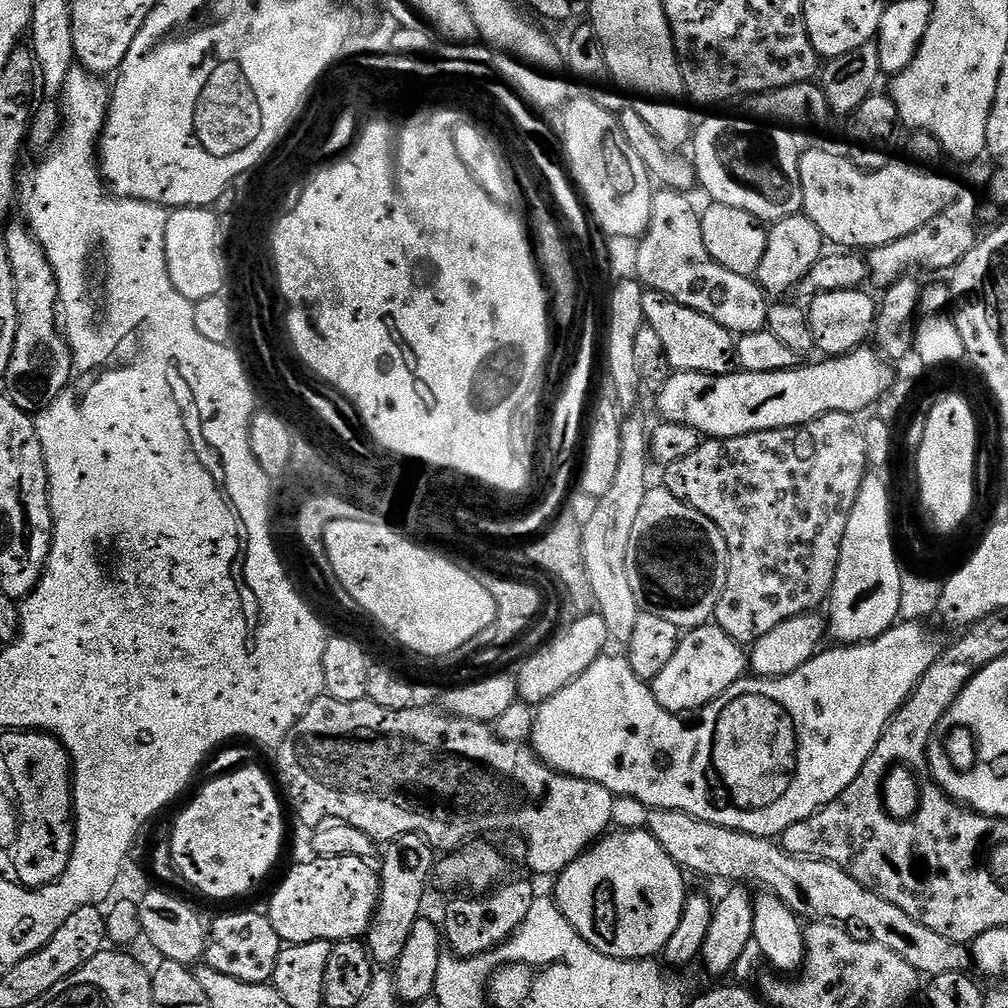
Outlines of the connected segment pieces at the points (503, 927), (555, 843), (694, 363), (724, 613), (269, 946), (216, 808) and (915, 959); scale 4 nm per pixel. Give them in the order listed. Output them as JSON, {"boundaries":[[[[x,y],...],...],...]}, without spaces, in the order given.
{"boundaries":[[[[516,880],[513,884],[504,882],[491,894],[483,898],[452,898],[442,919],[442,936],[447,947],[457,957],[481,956],[509,940],[512,934],[526,922],[530,914],[532,901],[538,895],[538,889],[528,880]]],[[[327,694],[319,696],[316,701],[309,706],[306,710],[306,714],[302,714],[302,718],[292,727],[288,732],[288,737],[280,741],[278,745],[278,751],[280,753],[276,756],[276,772],[275,775],[278,777],[280,775],[279,783],[282,785],[283,795],[286,797],[288,795],[288,800],[292,803],[292,808],[296,811],[296,816],[301,820],[302,823],[308,827],[308,830],[315,830],[322,821],[324,820],[341,820],[346,822],[350,826],[354,826],[358,830],[362,830],[362,834],[366,834],[370,839],[377,842],[391,842],[397,840],[400,836],[405,836],[406,834],[418,834],[429,844],[432,849],[437,853],[447,854],[449,852],[456,851],[457,848],[460,848],[462,845],[467,844],[469,840],[475,840],[477,838],[487,837],[489,834],[487,832],[520,832],[522,839],[528,843],[528,868],[532,872],[537,872],[540,876],[549,876],[549,878],[555,878],[560,875],[560,873],[566,870],[566,866],[570,866],[570,862],[574,862],[579,858],[583,852],[587,852],[597,840],[601,839],[613,827],[613,822],[611,814],[613,813],[614,804],[616,797],[613,796],[610,790],[606,790],[606,786],[598,786],[598,782],[590,782],[589,780],[579,780],[573,776],[567,776],[561,772],[556,772],[548,764],[543,764],[540,761],[539,756],[532,751],[531,747],[521,746],[519,744],[511,744],[510,742],[502,742],[501,740],[496,739],[496,733],[493,731],[489,725],[480,724],[476,720],[463,720],[461,716],[454,716],[451,714],[445,714],[443,711],[437,710],[437,712],[431,712],[428,708],[423,708],[423,706],[417,706],[415,708],[407,708],[406,710],[386,710],[386,706],[378,706],[373,700],[367,698],[359,700],[358,702],[338,702],[338,698],[329,696]]],[[[650,291],[644,293],[642,310],[645,325],[658,333],[662,347],[666,349],[669,368],[677,372],[728,375],[734,364],[734,336],[722,326],[718,326],[714,318],[706,318],[706,314],[698,314],[698,310],[690,310]]],[[[831,412],[822,418],[818,418],[809,424],[800,424],[797,428],[779,428],[769,432],[755,432],[749,436],[735,436],[729,440],[705,439],[694,454],[682,458],[682,462],[674,462],[670,467],[663,469],[663,487],[674,494],[686,506],[698,510],[698,514],[706,514],[718,530],[722,530],[722,538],[726,538],[726,550],[728,551],[728,573],[726,574],[726,586],[722,590],[722,598],[718,598],[718,606],[714,623],[721,628],[732,640],[737,640],[741,646],[755,644],[762,634],[770,634],[774,626],[786,622],[795,616],[812,614],[816,608],[825,603],[832,595],[832,583],[834,574],[838,570],[838,554],[842,550],[842,534],[846,534],[846,522],[850,522],[850,510],[854,510],[854,502],[858,498],[858,490],[862,486],[865,476],[869,475],[870,469],[866,458],[866,442],[864,441],[863,427],[858,423],[856,416],[845,412]]],[[[263,911],[228,912],[207,925],[202,960],[207,967],[218,970],[218,974],[238,978],[238,982],[266,984],[272,979],[274,966],[278,966],[281,947],[278,930],[274,930]]],[[[240,768],[229,776],[220,776],[217,780],[210,781],[189,802],[188,809],[177,818],[170,837],[172,865],[176,867],[181,881],[185,880],[190,887],[197,888],[202,895],[209,896],[212,900],[232,900],[235,896],[246,895],[259,880],[267,878],[268,871],[275,866],[276,859],[280,856],[280,847],[284,844],[281,797],[273,777],[269,776],[260,768]]],[[[654,808],[649,811],[647,831],[651,832],[652,837],[658,841],[662,846],[662,850],[666,850],[668,857],[673,860],[677,866],[680,867],[685,873],[691,874],[691,872],[697,872],[700,876],[709,876],[712,880],[732,880],[728,882],[748,882],[744,880],[757,880],[761,884],[761,889],[767,890],[771,895],[782,898],[782,902],[786,902],[786,906],[790,906],[790,910],[794,910],[796,915],[803,918],[808,922],[835,922],[841,926],[847,925],[847,920],[853,920],[858,927],[861,928],[861,933],[866,934],[867,939],[873,940],[876,944],[886,946],[886,950],[894,950],[894,954],[898,954],[898,958],[902,958],[906,962],[910,962],[910,966],[919,972],[921,977],[931,978],[938,974],[950,974],[951,972],[968,972],[973,967],[974,961],[972,959],[972,953],[969,945],[959,944],[958,942],[950,942],[950,938],[942,938],[942,934],[934,934],[934,930],[930,930],[926,926],[922,926],[922,922],[914,922],[914,918],[910,918],[910,914],[904,913],[902,910],[898,910],[898,906],[894,906],[890,902],[886,902],[878,894],[874,894],[866,886],[862,886],[854,878],[850,878],[850,874],[846,874],[846,870],[842,870],[838,865],[831,864],[825,860],[807,860],[804,856],[792,856],[785,848],[783,848],[775,839],[766,836],[755,836],[754,834],[746,834],[745,832],[739,832],[733,828],[727,828],[726,826],[718,826],[714,822],[702,822],[698,818],[694,818],[690,814],[685,812],[679,812],[678,810],[666,810],[665,808]]]]}

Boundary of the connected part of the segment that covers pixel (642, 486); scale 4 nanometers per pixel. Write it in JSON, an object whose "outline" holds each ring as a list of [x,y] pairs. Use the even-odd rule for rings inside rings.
{"outline":[[[628,414],[620,425],[622,454],[618,454],[618,474],[610,490],[595,501],[596,509],[583,521],[582,558],[586,562],[586,574],[590,578],[590,590],[598,615],[606,622],[608,639],[613,645],[627,646],[634,638],[634,626],[641,610],[634,590],[630,590],[630,578],[626,574],[626,550],[630,546],[630,533],[634,530],[634,518],[642,510],[642,498],[646,498],[650,484],[648,468],[648,437],[650,424],[640,416]]]}

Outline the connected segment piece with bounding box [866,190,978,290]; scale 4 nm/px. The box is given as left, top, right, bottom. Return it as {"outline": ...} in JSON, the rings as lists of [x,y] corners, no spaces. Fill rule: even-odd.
{"outline":[[[968,190],[961,191],[958,202],[938,214],[934,222],[926,222],[922,230],[910,234],[906,238],[898,238],[898,242],[890,242],[881,248],[873,248],[866,256],[866,272],[870,284],[879,290],[887,290],[893,284],[905,279],[911,268],[929,268],[932,272],[944,272],[956,267],[966,254],[978,242],[976,236],[976,196]]]}

